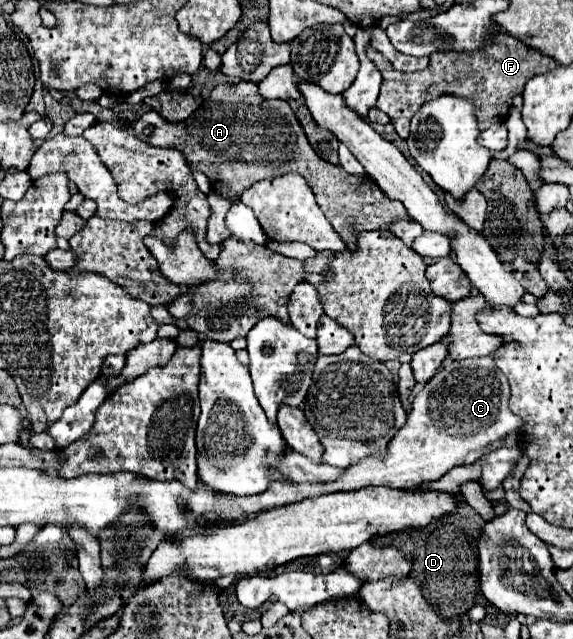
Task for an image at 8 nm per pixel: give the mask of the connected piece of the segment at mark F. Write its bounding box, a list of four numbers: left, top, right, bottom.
[365,33,557,139]

